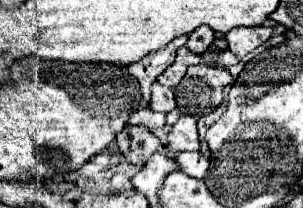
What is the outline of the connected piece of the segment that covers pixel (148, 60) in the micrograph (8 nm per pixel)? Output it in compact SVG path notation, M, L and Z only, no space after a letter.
M186 36L174 38L166 48L156 50L156 52L144 56L140 62L128 66L128 72L140 82L144 104L150 102L150 92L152 92L150 88L152 88L152 84L156 82L156 78L174 62L176 50L178 50L180 46L184 46L184 44L186 44Z

